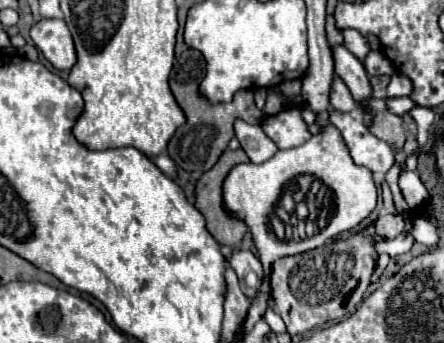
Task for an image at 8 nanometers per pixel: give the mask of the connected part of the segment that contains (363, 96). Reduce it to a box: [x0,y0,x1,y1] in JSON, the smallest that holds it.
[333,46,373,126]

